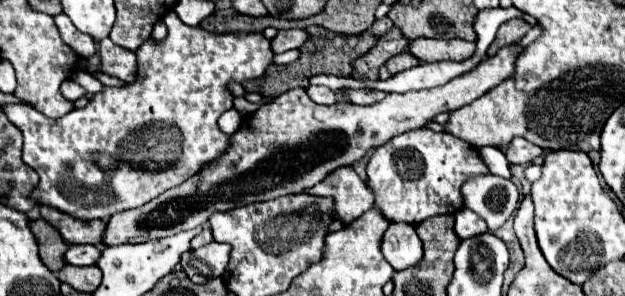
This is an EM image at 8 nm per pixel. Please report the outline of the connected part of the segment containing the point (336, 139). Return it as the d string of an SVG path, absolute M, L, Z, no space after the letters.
M517 44L505 46L493 58L483 58L477 68L461 78L453 78L445 86L437 86L435 90L387 94L381 102L371 106L345 102L319 106L305 94L303 88L289 90L277 96L271 104L265 104L247 116L247 122L243 118L241 128L231 136L231 148L225 150L215 162L205 166L199 174L185 180L181 186L163 192L141 208L113 214L107 220L103 244L139 244L173 236L205 224L215 212L303 192L305 188L321 182L339 166L355 164L369 148L377 148L407 130L423 128L441 112L453 112L471 104L483 96L483 92L491 90L513 74L519 52L521 48L517 48Z

